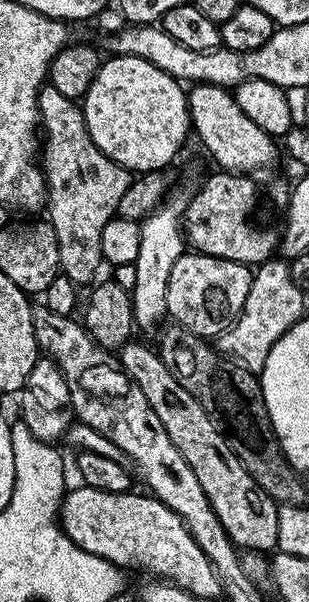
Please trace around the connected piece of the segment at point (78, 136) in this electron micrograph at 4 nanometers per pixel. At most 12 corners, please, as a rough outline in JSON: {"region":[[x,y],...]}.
{"region":[[37,100],[47,222],[60,272],[98,280],[103,227],[130,170],[87,131],[82,106]]}

